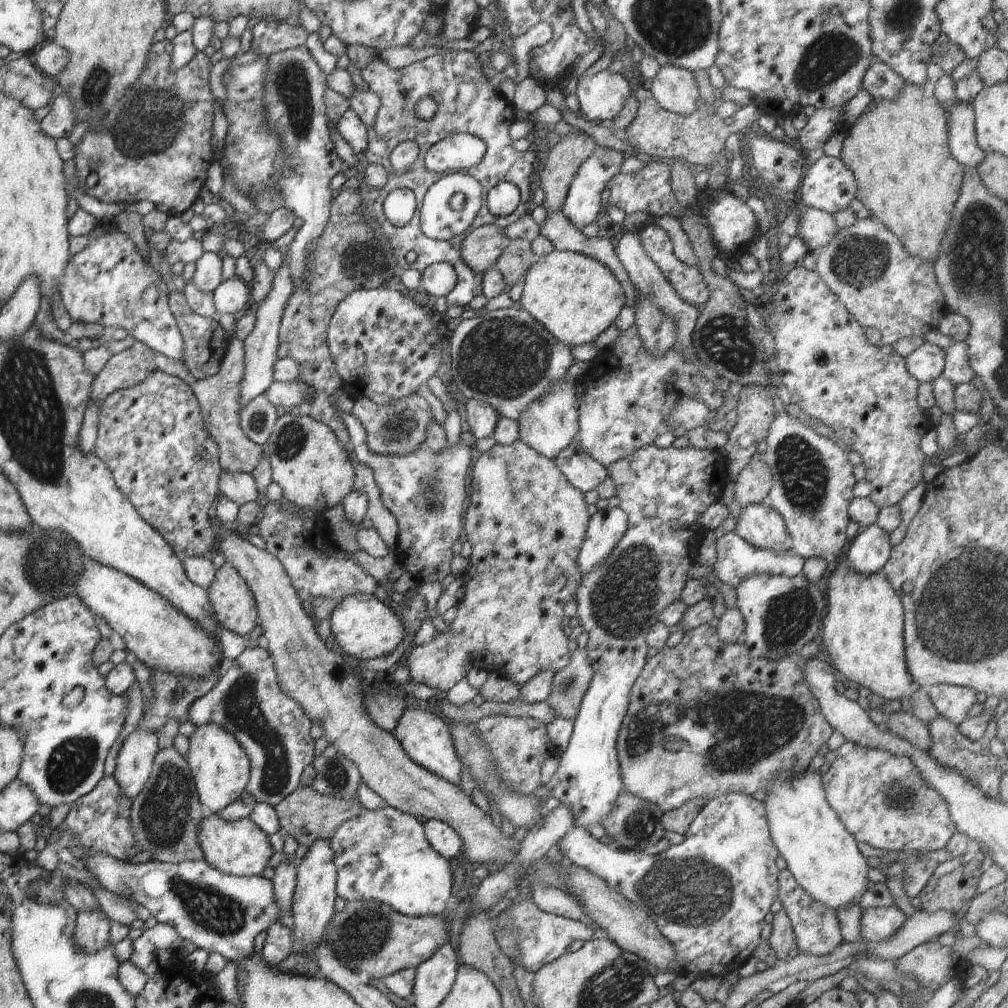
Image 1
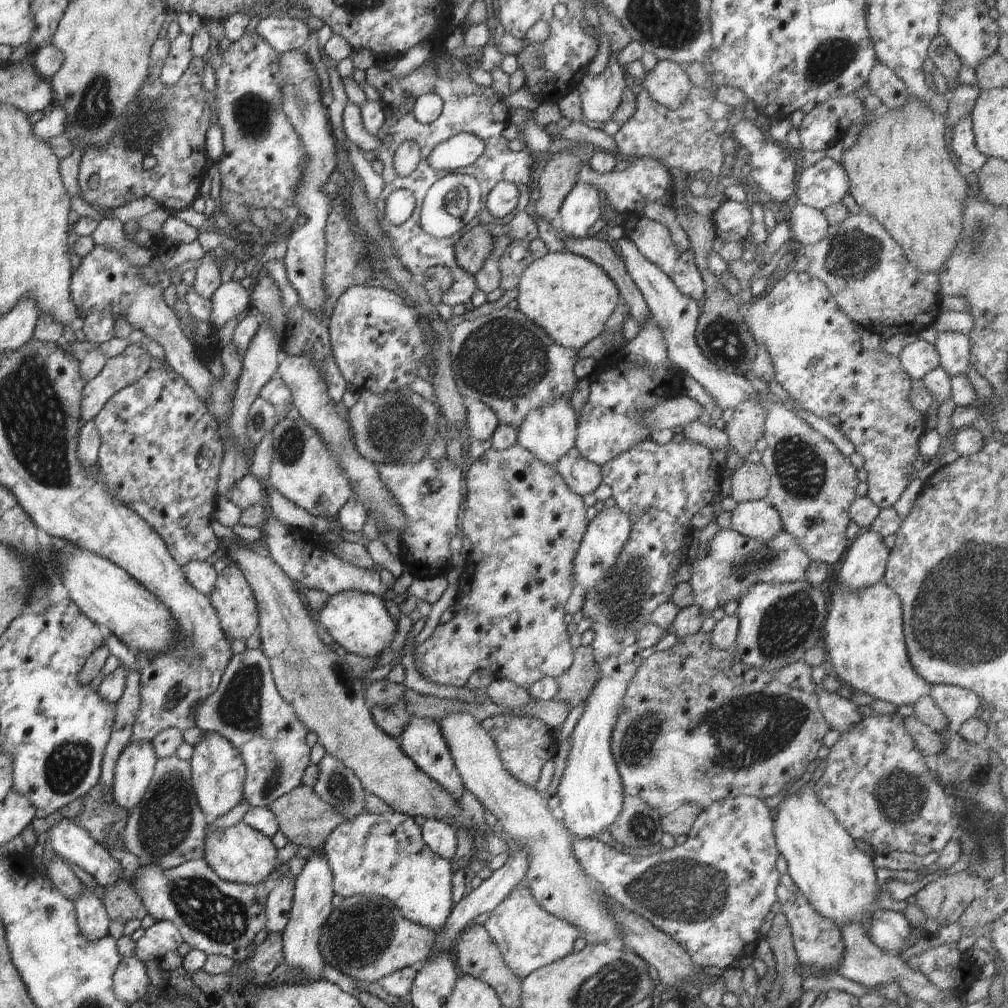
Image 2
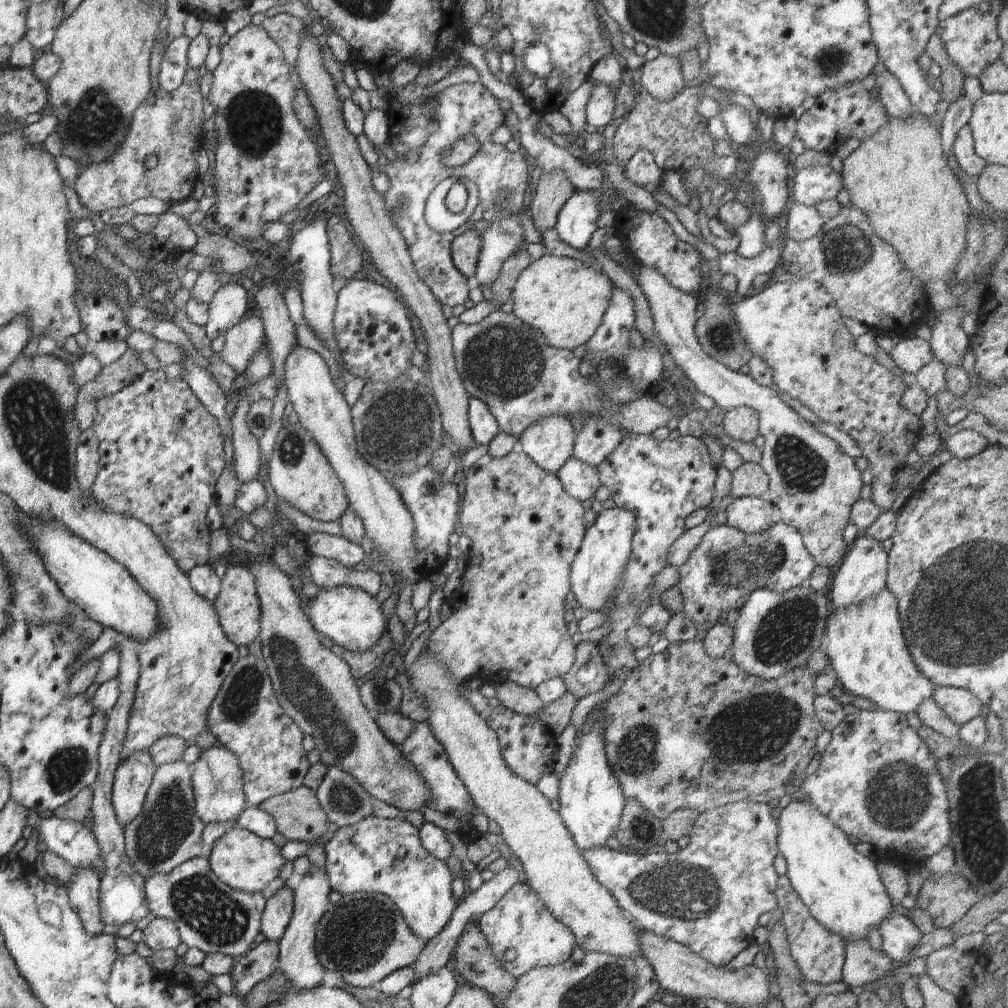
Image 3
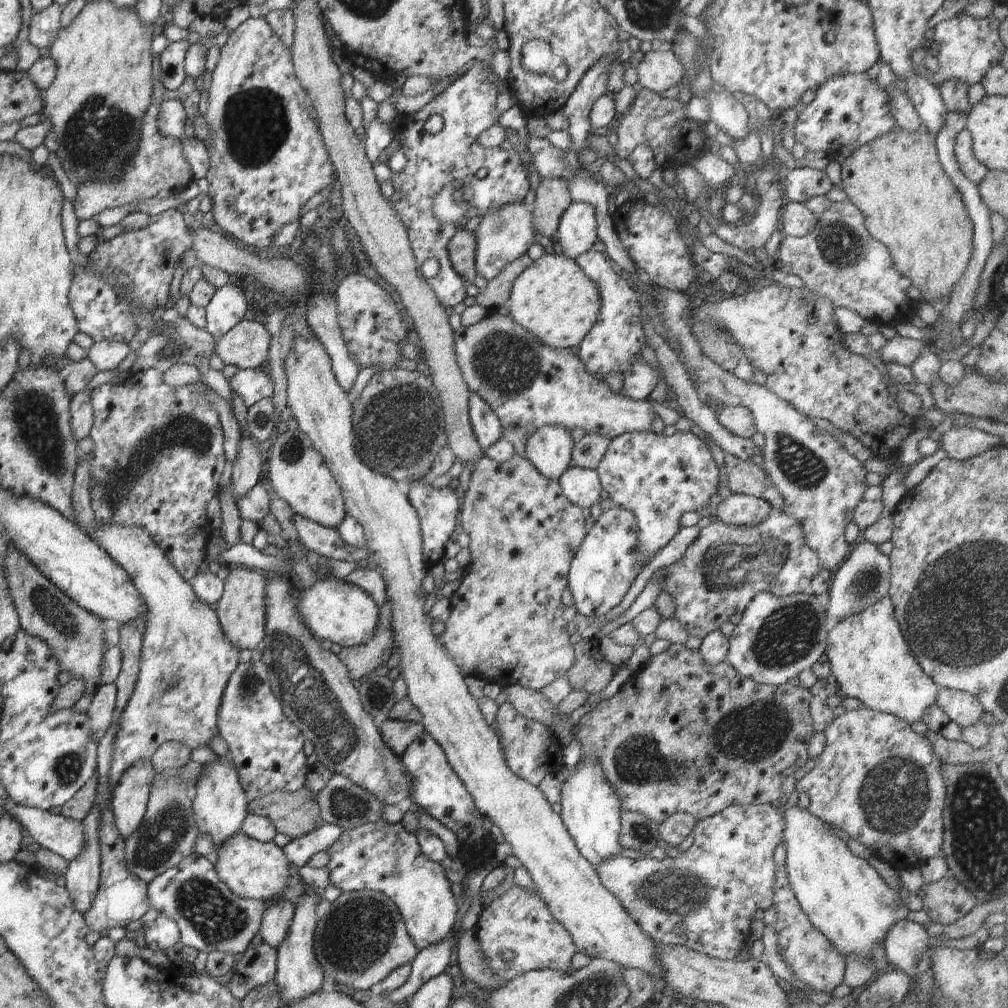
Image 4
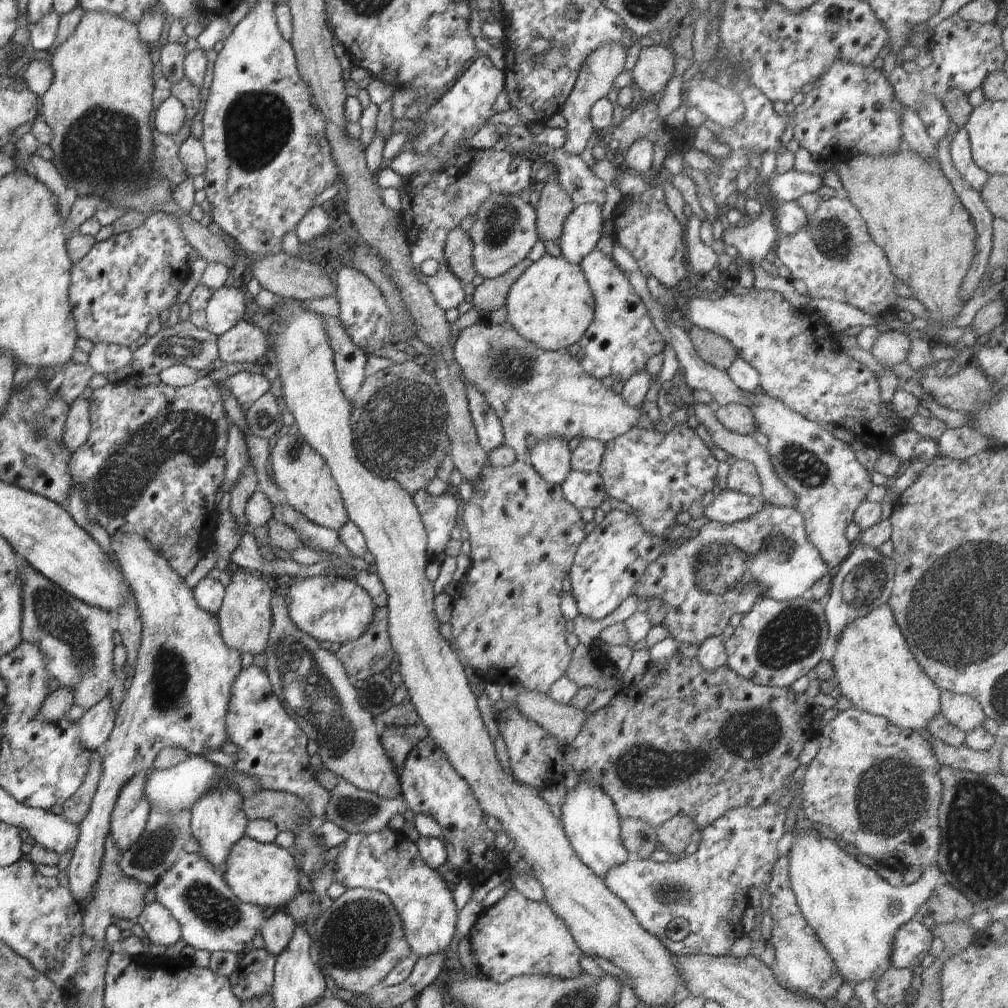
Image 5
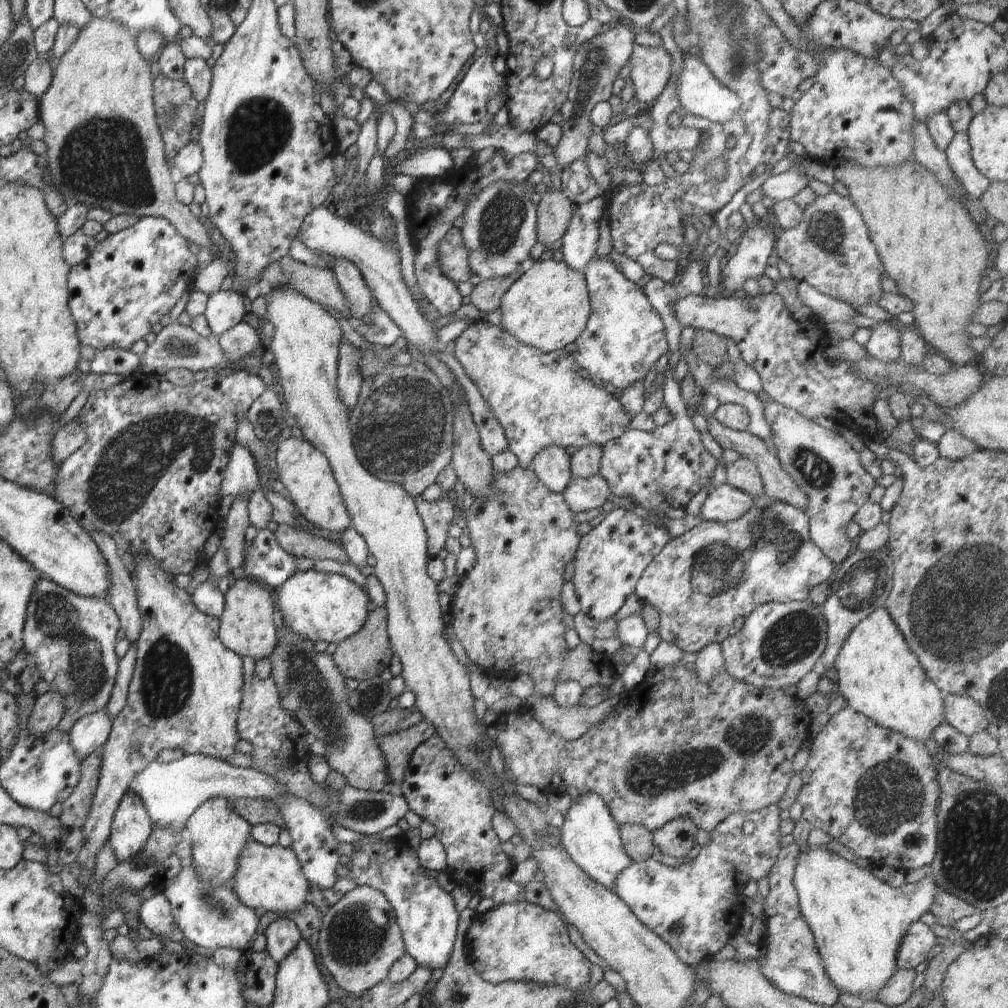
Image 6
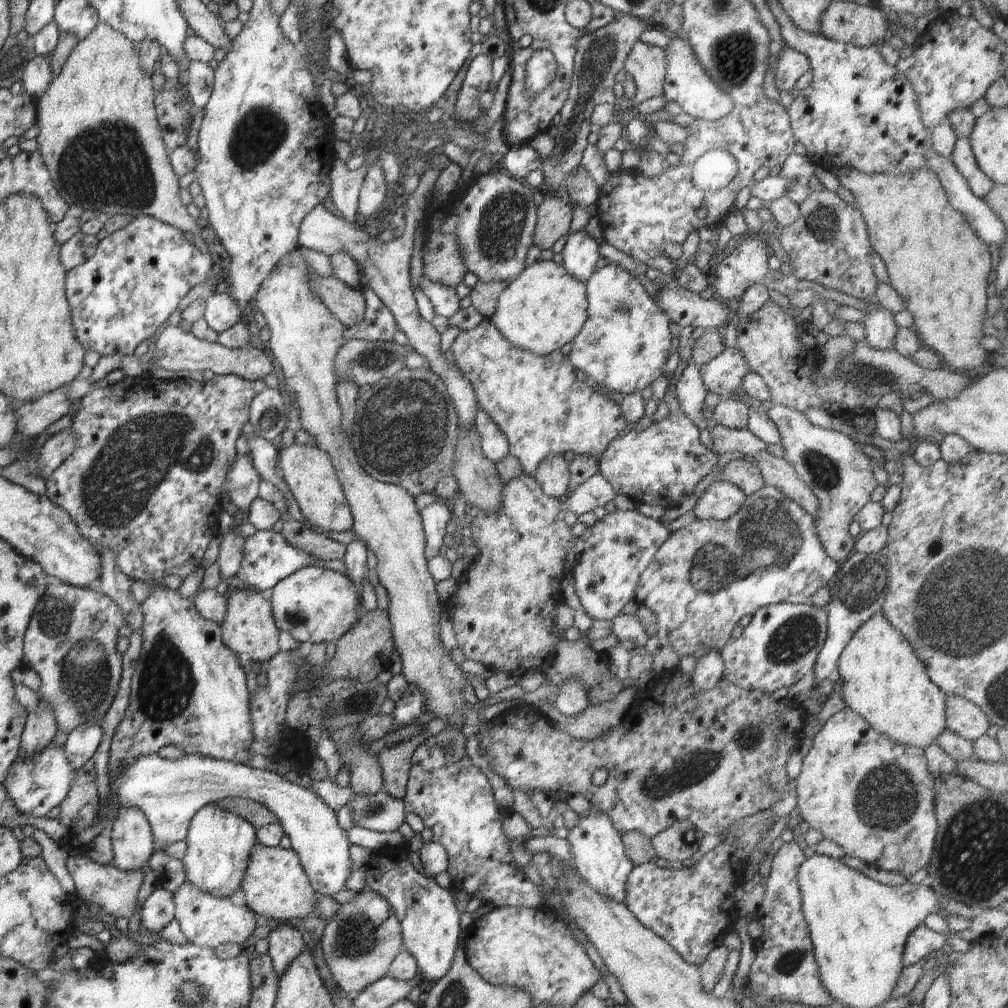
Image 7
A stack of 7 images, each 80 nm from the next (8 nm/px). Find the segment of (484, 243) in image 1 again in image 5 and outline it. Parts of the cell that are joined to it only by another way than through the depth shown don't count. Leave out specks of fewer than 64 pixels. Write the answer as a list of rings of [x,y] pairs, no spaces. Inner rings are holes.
[[[460,226],[451,230],[444,245],[445,259],[452,274],[463,284],[472,282],[477,272],[473,265],[473,242]]]

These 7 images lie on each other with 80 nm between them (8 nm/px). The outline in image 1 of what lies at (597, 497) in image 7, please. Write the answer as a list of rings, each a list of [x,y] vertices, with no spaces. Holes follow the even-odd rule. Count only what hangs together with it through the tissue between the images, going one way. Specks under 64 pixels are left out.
[[[576,440],[563,448],[553,461],[566,480],[582,494],[595,490],[607,477],[606,467],[594,460]]]

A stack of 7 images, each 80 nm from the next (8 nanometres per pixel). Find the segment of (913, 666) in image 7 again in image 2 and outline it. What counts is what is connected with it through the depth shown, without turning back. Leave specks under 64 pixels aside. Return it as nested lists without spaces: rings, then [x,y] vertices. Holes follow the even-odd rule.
[[[882,581],[856,592],[837,587],[830,602],[821,644],[842,684],[848,684],[854,692],[868,694],[873,700],[896,706],[896,709],[910,704],[914,706],[922,696],[930,694],[932,684],[916,674],[908,659],[902,604],[892,588]]]

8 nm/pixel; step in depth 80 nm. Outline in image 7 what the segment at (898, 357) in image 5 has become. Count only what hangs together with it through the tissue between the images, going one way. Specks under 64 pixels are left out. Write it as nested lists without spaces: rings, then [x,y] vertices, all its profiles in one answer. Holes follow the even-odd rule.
[[[875,299],[866,300],[866,303],[875,305],[875,308],[864,311],[866,317],[863,323],[867,334],[864,340],[876,350],[894,349],[894,339],[899,329],[894,323],[894,315],[878,304]]]

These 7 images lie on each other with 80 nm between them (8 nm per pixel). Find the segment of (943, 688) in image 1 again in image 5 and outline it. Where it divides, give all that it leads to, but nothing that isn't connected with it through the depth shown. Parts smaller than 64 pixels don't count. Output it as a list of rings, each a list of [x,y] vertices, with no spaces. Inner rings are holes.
[[[941,690],[940,712],[964,734],[978,728],[986,719],[981,704],[975,698],[950,691]]]

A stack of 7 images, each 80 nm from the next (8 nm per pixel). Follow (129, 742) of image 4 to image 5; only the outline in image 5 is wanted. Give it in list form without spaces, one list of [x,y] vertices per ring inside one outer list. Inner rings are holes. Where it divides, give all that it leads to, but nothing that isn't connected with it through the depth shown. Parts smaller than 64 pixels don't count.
[[[125,534],[122,537],[117,537],[112,535],[111,537],[111,551],[115,556],[117,564],[121,567],[121,573],[129,584],[129,588],[136,599],[135,604],[138,605],[139,615],[142,623],[141,632],[141,645],[137,652],[137,661],[135,666],[134,674],[131,676],[131,680],[128,684],[128,688],[125,692],[125,697],[118,707],[117,715],[115,718],[115,723],[113,726],[113,731],[110,733],[108,740],[105,742],[103,747],[103,761],[101,765],[103,766],[102,774],[97,786],[96,794],[91,802],[91,807],[89,808],[88,814],[84,817],[84,820],[78,824],[79,825],[79,839],[77,840],[77,845],[75,846],[73,856],[70,863],[65,871],[65,876],[68,880],[68,888],[72,893],[74,900],[82,907],[85,906],[86,898],[92,894],[92,889],[95,888],[95,884],[99,879],[99,870],[101,867],[101,860],[103,857],[103,852],[105,851],[105,840],[109,834],[111,814],[116,804],[116,799],[118,798],[118,793],[122,786],[128,782],[129,778],[132,778],[136,773],[139,773],[142,769],[149,770],[153,766],[154,759],[156,755],[163,749],[163,747],[180,747],[184,748],[186,752],[190,755],[204,755],[205,752],[209,750],[219,750],[219,746],[227,739],[226,729],[225,729],[225,716],[228,708],[228,701],[231,700],[231,688],[236,676],[242,669],[241,654],[226,646],[226,643],[221,637],[221,626],[219,623],[219,616],[213,615],[203,608],[198,606],[196,599],[194,598],[192,589],[185,583],[185,580],[172,570],[172,567],[160,556],[156,554],[155,550],[150,548],[149,542],[140,535],[135,534]]]

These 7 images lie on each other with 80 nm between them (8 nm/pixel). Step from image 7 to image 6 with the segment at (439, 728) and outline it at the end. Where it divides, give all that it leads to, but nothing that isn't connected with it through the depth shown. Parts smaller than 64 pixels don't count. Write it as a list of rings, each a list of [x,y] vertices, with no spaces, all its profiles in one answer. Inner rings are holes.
[[[422,721],[400,732],[382,735],[378,738],[380,740],[378,745],[385,758],[390,785],[401,784],[414,749],[434,735],[436,731],[433,726]]]

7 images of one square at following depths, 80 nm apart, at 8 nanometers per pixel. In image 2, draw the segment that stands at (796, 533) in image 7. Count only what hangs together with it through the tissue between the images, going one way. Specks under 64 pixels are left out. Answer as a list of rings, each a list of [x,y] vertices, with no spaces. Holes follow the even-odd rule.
[[[731,528],[719,529],[708,542],[707,548],[705,557],[697,555],[690,564],[692,575],[688,580],[692,590],[692,606],[702,610],[702,618],[712,617],[716,609],[724,607],[730,600],[738,602],[740,596],[754,584],[807,581],[806,570],[811,564],[810,558],[800,550],[796,538],[788,530],[778,532],[768,542],[760,542]]]

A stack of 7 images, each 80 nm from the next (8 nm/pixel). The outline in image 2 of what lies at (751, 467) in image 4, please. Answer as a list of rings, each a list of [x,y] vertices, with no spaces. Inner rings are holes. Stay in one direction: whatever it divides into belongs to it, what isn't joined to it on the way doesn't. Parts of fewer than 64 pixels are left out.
[[[745,461],[735,469],[730,495],[736,503],[766,499],[770,476],[761,463]]]

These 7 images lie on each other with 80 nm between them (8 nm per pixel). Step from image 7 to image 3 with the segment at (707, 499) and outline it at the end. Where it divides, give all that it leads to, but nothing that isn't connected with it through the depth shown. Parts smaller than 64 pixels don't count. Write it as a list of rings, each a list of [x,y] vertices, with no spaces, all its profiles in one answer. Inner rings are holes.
[[[766,497],[736,498],[725,512],[726,525],[746,534],[764,532],[778,518],[777,509],[766,501]]]

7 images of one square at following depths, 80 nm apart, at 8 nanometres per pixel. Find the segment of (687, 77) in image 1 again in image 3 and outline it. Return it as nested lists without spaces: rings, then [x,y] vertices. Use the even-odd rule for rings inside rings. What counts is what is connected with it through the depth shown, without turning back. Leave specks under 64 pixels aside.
[[[660,54],[651,62],[645,62],[641,70],[640,84],[658,100],[669,101],[688,86],[676,57]]]

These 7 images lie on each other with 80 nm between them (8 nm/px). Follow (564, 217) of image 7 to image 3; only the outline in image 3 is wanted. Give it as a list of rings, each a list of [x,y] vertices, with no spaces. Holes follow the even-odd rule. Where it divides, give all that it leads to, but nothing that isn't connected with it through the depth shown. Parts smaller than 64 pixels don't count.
[[[564,170],[543,172],[536,184],[536,194],[533,194],[530,217],[540,234],[555,228],[562,206],[565,206],[575,191]]]

